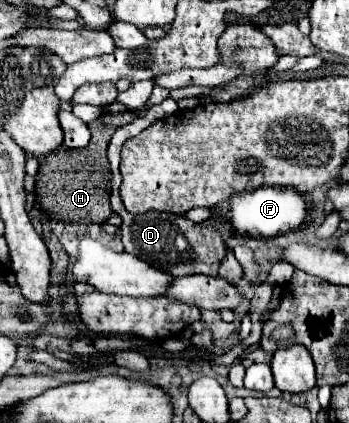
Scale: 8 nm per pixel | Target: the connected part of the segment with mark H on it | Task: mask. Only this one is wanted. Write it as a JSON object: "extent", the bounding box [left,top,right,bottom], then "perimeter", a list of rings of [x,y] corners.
{"extent":[35,112,135,224],"perimeter":[[[123,112],[119,116],[103,114],[87,124],[91,130],[91,142],[85,148],[71,150],[61,146],[41,160],[35,176],[35,196],[47,216],[63,224],[103,224],[113,214],[109,204],[111,172],[107,160],[107,146],[113,132],[129,124],[133,118],[135,116],[129,112]]]}

